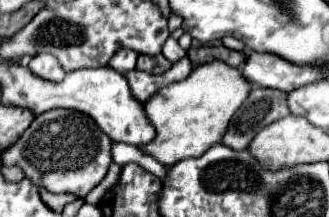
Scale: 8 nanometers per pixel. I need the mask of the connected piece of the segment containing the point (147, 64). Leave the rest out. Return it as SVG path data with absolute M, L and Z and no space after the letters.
M138 56L138 64L136 68L138 70L144 70L144 72L150 72L150 74L164 74L172 64L162 56L154 56L154 58L146 58L146 56Z

